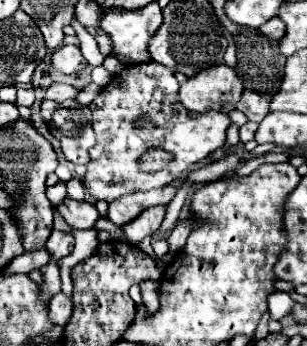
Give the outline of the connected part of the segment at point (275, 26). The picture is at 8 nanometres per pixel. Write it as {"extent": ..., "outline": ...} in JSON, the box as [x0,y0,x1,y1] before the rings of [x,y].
{"extent":[259,18,285,40],"outline":[[[271,18],[267,20],[261,28],[259,28],[267,38],[273,38],[273,40],[281,40],[283,38],[283,32],[285,32],[285,24],[281,18]]]}

